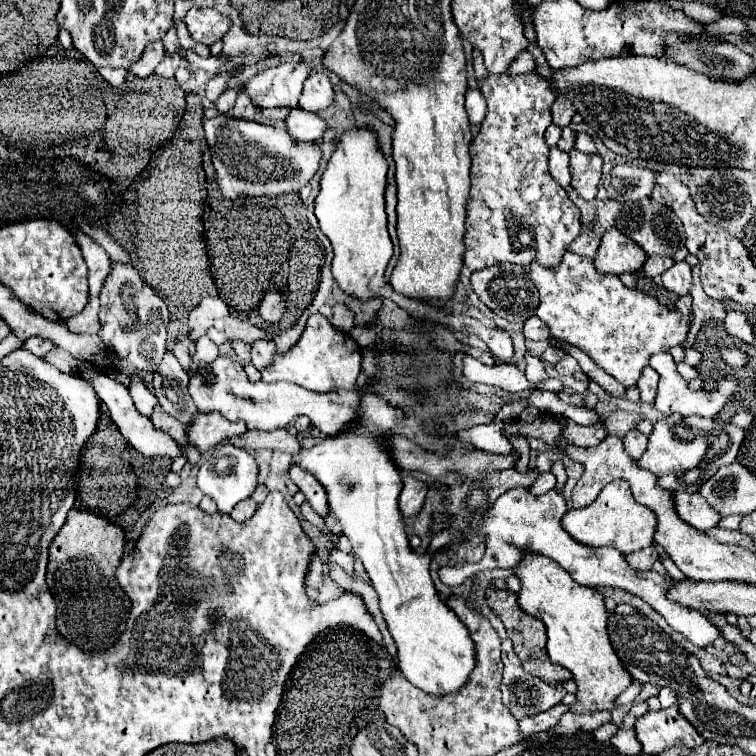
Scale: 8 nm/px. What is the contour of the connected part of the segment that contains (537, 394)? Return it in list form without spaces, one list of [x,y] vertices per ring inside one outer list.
[[[532,391],[528,397],[528,403],[538,407],[540,411],[550,409],[552,413],[558,413],[558,407],[562,407],[562,401],[558,399],[556,393],[548,393],[548,391]]]

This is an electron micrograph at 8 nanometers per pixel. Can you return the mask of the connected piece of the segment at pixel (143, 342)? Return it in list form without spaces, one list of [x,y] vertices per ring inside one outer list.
[[[112,263],[112,275],[104,283],[100,295],[100,339],[112,351],[116,351],[134,369],[154,373],[166,353],[166,327],[169,311],[166,304],[136,273],[134,267]]]

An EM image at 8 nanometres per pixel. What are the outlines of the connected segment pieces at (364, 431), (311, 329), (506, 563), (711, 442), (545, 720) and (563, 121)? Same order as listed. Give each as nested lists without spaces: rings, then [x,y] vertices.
[[[366,393],[358,411],[358,427],[340,437],[326,439],[314,449],[300,449],[292,463],[324,483],[332,515],[342,523],[342,533],[350,539],[354,555],[364,563],[380,597],[380,611],[398,645],[400,671],[422,691],[446,695],[458,691],[472,673],[476,663],[474,645],[470,643],[468,629],[438,597],[428,573],[430,557],[416,555],[404,531],[398,509],[402,477],[400,469],[392,465],[388,451],[384,451],[382,439],[384,433],[396,429],[402,417],[402,409],[390,407],[374,393]]]
[[[310,315],[306,321],[306,329],[300,339],[286,351],[276,353],[272,363],[262,369],[262,381],[290,381],[310,391],[334,391],[334,389],[352,389],[358,373],[362,371],[362,353],[354,339],[336,331],[324,315]]]
[[[518,487],[518,489],[506,491],[504,495],[500,495],[492,507],[492,515],[488,515],[488,511],[486,511],[476,519],[478,531],[484,535],[484,539],[488,539],[488,535],[490,535],[488,557],[492,557],[492,561],[488,563],[488,567],[490,569],[518,567],[526,553],[538,553],[538,555],[544,555],[544,557],[550,557],[552,561],[556,561],[564,571],[570,573],[570,577],[576,583],[580,583],[584,587],[598,587],[598,585],[620,587],[620,589],[626,589],[632,595],[644,599],[652,609],[656,609],[668,621],[668,625],[674,631],[682,633],[696,647],[708,647],[720,637],[720,631],[700,611],[684,607],[666,597],[668,589],[674,585],[674,579],[670,579],[668,575],[662,575],[656,571],[632,569],[628,565],[626,557],[616,547],[588,547],[588,545],[582,545],[576,539],[572,539],[562,527],[562,517],[566,511],[568,511],[568,507],[566,507],[564,497],[554,489],[540,497],[532,495],[526,487]]]
[[[670,415],[662,421],[658,421],[654,425],[654,431],[648,439],[648,449],[642,455],[642,459],[638,459],[636,463],[640,463],[640,467],[656,473],[658,477],[658,485],[670,491],[692,491],[696,493],[700,489],[698,483],[694,485],[686,485],[680,481],[680,477],[694,469],[694,467],[706,467],[706,471],[702,473],[700,481],[704,483],[704,479],[708,481],[722,465],[730,465],[736,461],[736,455],[740,451],[740,445],[744,441],[744,429],[732,425],[732,423],[724,423],[718,419],[702,419],[702,417],[682,417],[682,415]]]
[[[558,703],[556,707],[540,713],[540,715],[532,715],[532,717],[526,717],[520,721],[520,733],[526,733],[526,735],[538,735],[538,733],[546,733],[550,731],[558,719],[568,711],[566,705]]]
[[[558,97],[556,103],[552,105],[552,119],[554,119],[554,123],[556,123],[558,127],[570,125],[574,113],[576,113],[576,109],[574,109],[572,101],[566,99],[566,97]]]

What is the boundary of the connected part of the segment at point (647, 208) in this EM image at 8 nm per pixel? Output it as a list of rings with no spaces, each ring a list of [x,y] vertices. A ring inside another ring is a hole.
[[[654,199],[622,203],[620,215],[616,219],[616,227],[626,237],[636,241],[646,251],[648,257],[652,257],[652,255],[674,255],[678,251],[678,247],[684,247],[684,241],[686,241],[682,221],[676,217],[676,213],[670,207],[666,207]]]

